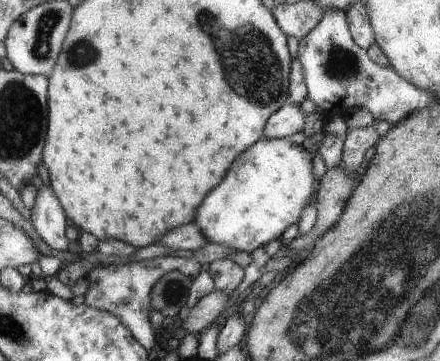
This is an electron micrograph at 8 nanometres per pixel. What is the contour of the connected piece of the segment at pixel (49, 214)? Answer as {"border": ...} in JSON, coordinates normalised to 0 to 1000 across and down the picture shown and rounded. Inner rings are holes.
{"border":[[[98,512],[84,521],[77,562],[66,582],[73,629],[109,684],[127,695],[159,687],[159,668],[145,654],[150,604],[114,515]]]}

